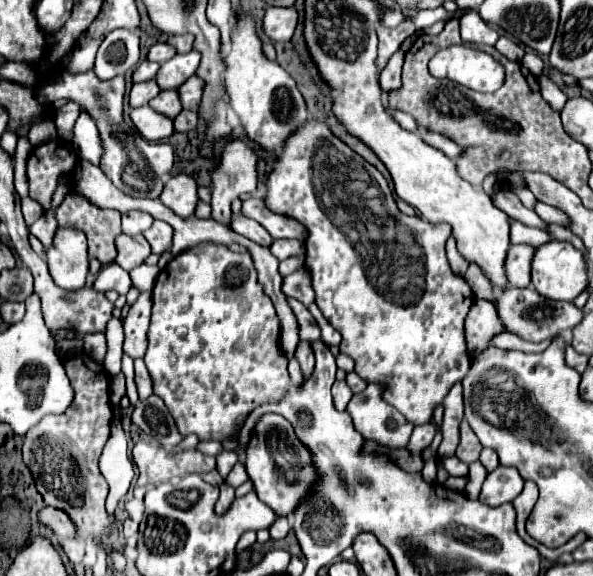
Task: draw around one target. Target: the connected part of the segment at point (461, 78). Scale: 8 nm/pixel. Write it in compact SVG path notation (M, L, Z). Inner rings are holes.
M454 45L454 81L474 91L492 93L502 87L504 69L488 53Z

